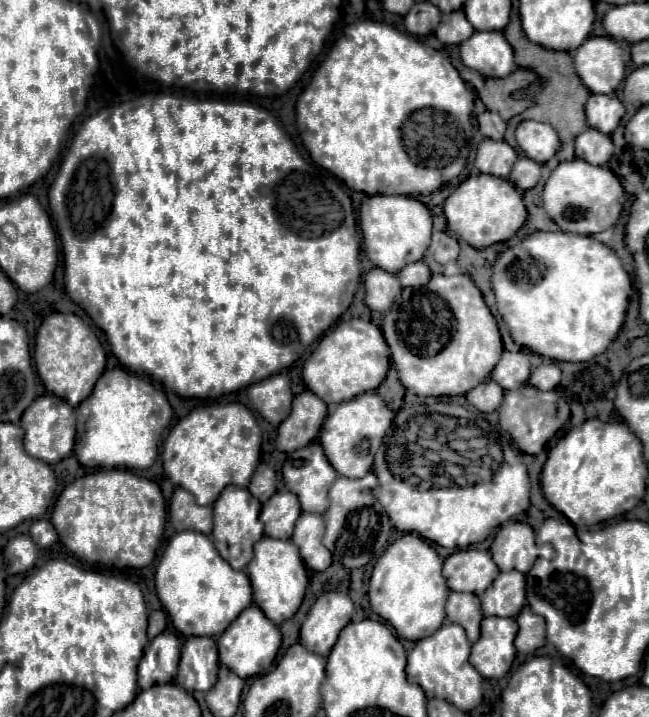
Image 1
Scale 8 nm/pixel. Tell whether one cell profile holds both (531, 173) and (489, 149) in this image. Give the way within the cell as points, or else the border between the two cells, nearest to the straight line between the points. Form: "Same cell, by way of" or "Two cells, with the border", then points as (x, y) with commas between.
Two cells, with the border (507, 178), (510, 175), (510, 172), (512, 171), (513, 165), (519, 158), (519, 154)

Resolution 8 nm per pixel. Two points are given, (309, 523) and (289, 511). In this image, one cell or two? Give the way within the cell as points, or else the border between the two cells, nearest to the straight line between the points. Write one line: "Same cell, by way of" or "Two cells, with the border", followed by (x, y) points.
Two cells, with the border (291, 539), (293, 533), (295, 532), (296, 522), (299, 520), (299, 517), (303, 513)

